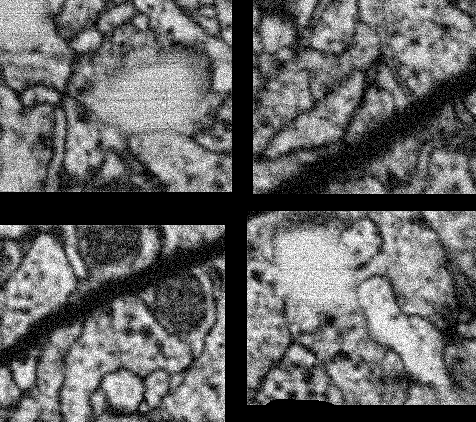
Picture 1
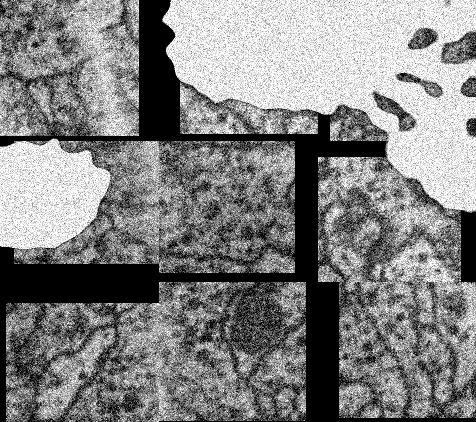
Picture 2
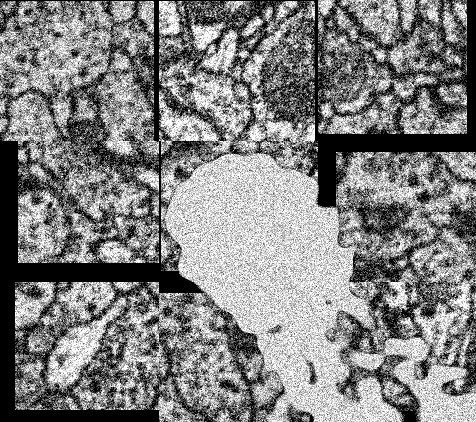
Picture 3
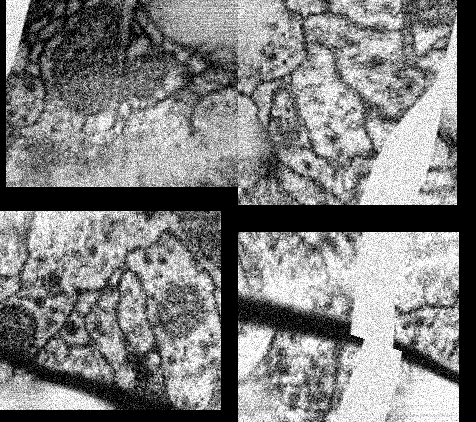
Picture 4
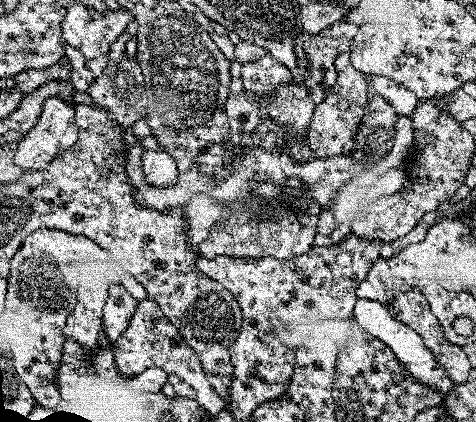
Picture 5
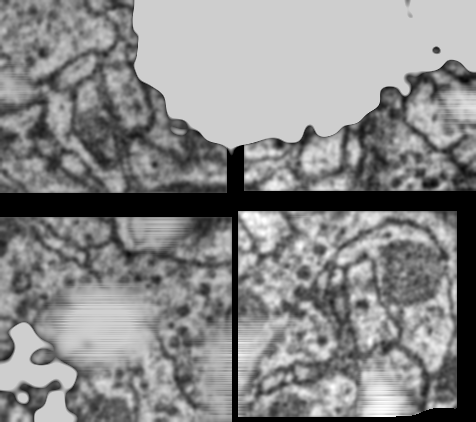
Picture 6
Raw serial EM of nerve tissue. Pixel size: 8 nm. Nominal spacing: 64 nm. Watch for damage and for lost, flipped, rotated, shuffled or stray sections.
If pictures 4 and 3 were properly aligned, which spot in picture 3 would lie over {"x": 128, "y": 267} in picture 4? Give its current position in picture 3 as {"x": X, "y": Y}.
{"x": 404, "y": 263}

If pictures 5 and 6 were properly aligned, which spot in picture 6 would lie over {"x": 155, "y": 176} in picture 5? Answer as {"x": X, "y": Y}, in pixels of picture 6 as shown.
{"x": 325, "y": 155}

